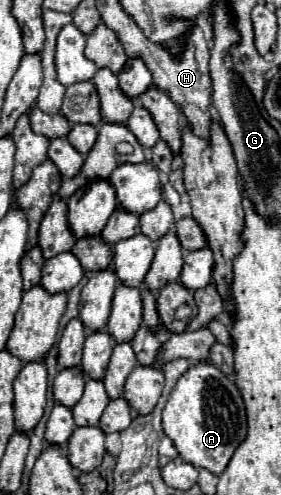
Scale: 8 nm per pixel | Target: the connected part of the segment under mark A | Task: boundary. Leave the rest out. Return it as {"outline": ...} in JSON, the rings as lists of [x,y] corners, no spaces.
{"outline":[[[211,363],[193,365],[185,375],[181,375],[169,395],[163,409],[163,431],[173,441],[183,461],[221,475],[247,435],[245,405],[237,385]]]}

